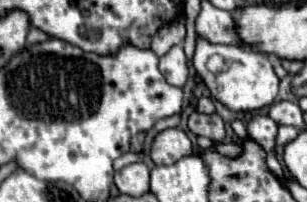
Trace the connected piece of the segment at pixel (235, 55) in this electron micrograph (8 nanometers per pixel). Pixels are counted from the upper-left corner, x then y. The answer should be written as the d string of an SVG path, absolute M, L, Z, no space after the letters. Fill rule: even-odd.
M197 38L197 48L193 56L193 66L203 78L205 86L209 88L211 96L219 100L227 110L231 112L255 112L261 110L263 106L271 106L277 96L279 88L279 78L273 72L273 66L267 58L267 54L261 52L245 52L239 46L223 46L223 44L211 44L203 38ZM219 56L225 64L223 70L213 72L207 64L209 58Z

